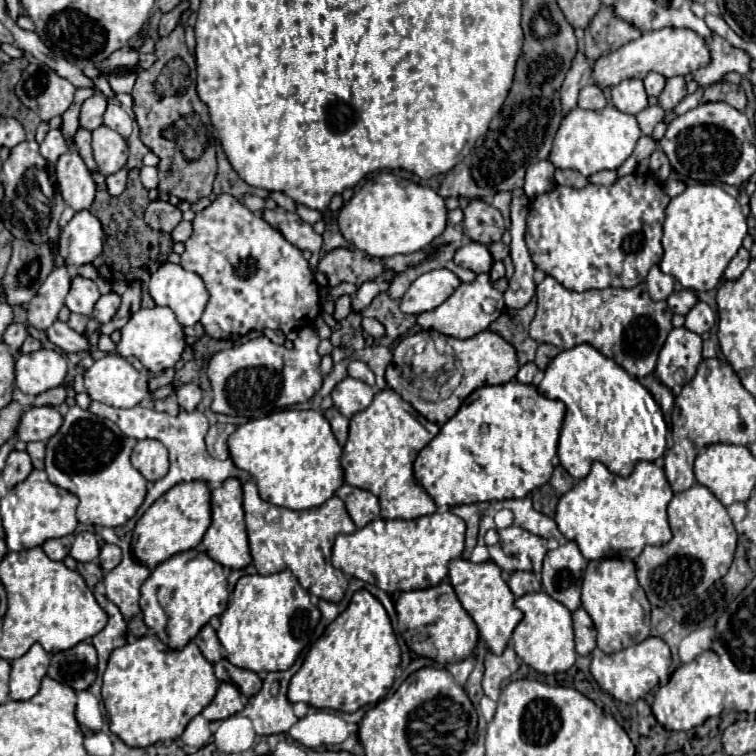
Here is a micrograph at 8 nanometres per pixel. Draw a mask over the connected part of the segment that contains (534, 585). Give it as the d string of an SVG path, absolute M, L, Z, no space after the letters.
M515 571L511 573L511 577L507 579L507 585L511 589L511 593L515 597L521 597L525 593L533 593L533 591L539 591L541 589L541 583L537 581L537 577L529 571Z

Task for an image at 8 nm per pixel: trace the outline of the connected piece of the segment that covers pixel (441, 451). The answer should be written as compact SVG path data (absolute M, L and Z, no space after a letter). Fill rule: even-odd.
M517 381L485 385L465 399L437 437L417 455L415 479L437 507L521 499L549 481L563 417L565 405L539 395L533 385ZM483 425L487 431L481 429Z

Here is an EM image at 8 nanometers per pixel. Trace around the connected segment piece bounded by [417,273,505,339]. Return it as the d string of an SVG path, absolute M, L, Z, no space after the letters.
M487 273L477 275L475 281L471 283L461 283L455 293L437 309L421 313L417 317L417 325L424 330L435 330L443 335L455 337L455 339L469 339L481 331L485 331L505 309L503 303L503 293L499 293L493 285L491 285L490 277Z

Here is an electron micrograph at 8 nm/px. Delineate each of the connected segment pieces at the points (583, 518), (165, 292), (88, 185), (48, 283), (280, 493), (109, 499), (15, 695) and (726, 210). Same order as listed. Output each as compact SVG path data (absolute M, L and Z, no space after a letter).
M599 461L593 463L591 473L577 481L575 487L565 493L555 511L555 523L559 531L579 545L585 559L635 559L647 545L665 545L671 539L667 523L667 503L673 491L667 483L663 469L655 463L639 461L629 477L617 477L607 471Z
M163 263L151 275L149 295L155 305L169 307L183 327L193 327L201 319L209 301L209 291L201 277L173 263Z
M69 151L57 161L57 183L61 195L75 211L89 209L95 199L95 183L77 151Z
M65 265L55 267L29 303L29 309L27 309L29 325L41 331L51 327L57 321L59 309L65 305L69 285L71 285L71 275L67 267Z
M285 409L273 415L267 415L263 419L247 421L239 425L237 431L229 437L229 451L231 451L231 461L239 469L251 475L251 479L255 481L259 489L261 499L277 507L287 507L287 509L297 509L297 511L319 507L327 499L331 499L335 491L343 485L343 471L339 467L341 445L333 437L329 421L319 411Z
M79 405L69 407L61 429L47 441L45 471L53 485L79 497L79 523L121 527L137 513L147 493L147 481L129 461L135 443L113 421L97 417Z
M35 643L23 657L19 657L11 663L9 697L13 701L31 699L41 687L41 679L45 677L47 667L49 667L49 655L45 653L45 649L39 643Z
M693 185L687 187L681 195L673 197L671 203L665 209L665 223L663 223L663 261L661 261L661 271L667 275L673 275L685 289L693 291L709 291L713 289L727 267L727 263L735 257L739 251L743 239L747 235L747 223L741 213L741 205L737 199L733 199L729 193L725 193L717 185Z

